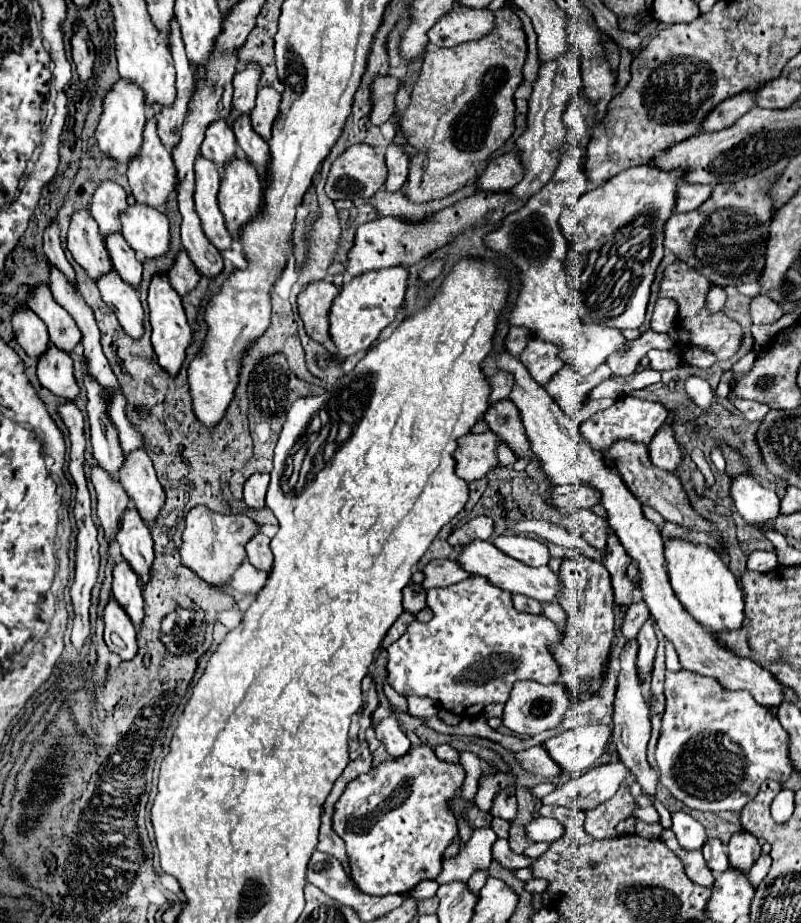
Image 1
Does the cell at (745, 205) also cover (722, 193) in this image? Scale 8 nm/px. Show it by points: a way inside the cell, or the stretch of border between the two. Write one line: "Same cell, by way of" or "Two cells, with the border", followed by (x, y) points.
Same cell, by way of (718, 197)

